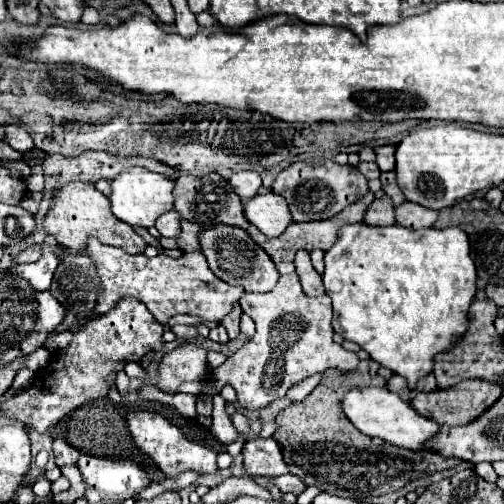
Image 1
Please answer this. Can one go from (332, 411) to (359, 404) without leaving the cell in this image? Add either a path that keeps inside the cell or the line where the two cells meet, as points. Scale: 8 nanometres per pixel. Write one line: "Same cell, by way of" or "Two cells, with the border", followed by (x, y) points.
Two cells, with the border (373, 438), (362, 433), (346, 417), (342, 401), (345, 394), (353, 388), (369, 386), (386, 388)

